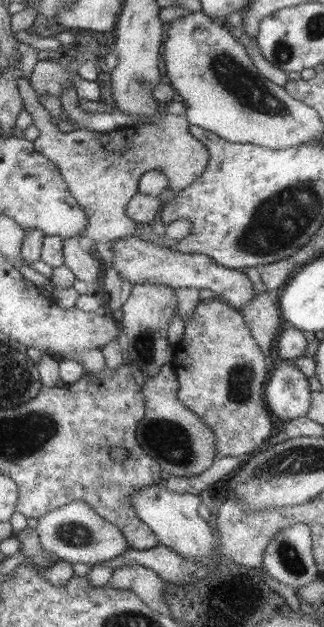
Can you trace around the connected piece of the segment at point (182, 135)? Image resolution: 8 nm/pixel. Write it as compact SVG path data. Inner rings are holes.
M19 76L17 78L17 91L19 91L22 99L22 107L31 114L32 125L39 130L38 136L32 141L33 147L43 157L55 164L66 183L68 192L73 196L73 199L77 200L79 208L87 216L87 223L83 225L83 231L79 233L79 236L93 239L96 246L101 248L113 240L123 237L136 237L136 222L130 220L125 214L125 205L136 194L138 179L144 171L160 169L167 177L168 187L177 192L185 188L187 184L191 184L198 175L203 173L207 165L209 154L205 146L188 132L190 124L186 121L185 113L179 115L166 113L151 125L132 126L117 129L117 131L96 132L95 135L92 135L91 131L85 128L63 133L59 132L53 123L49 121L49 113L38 102L38 97L35 90L31 88L29 80Z

